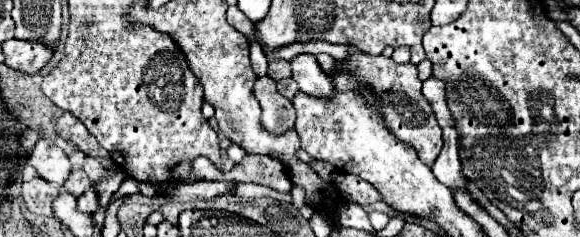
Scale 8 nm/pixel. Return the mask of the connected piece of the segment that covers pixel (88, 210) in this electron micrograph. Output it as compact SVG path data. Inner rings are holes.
M93 188L77 198L77 210L83 214L93 214L97 210L97 194L93 192Z

